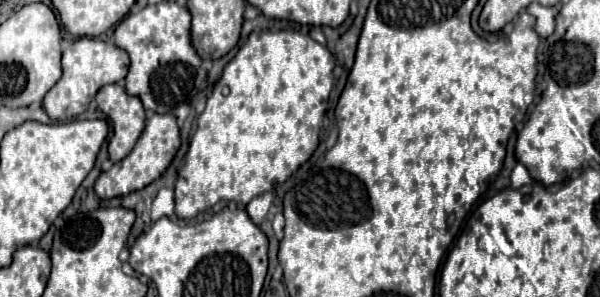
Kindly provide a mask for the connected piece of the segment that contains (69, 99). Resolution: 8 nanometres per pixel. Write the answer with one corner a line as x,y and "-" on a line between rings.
92,37
76,39
62,53
64,73
62,73
60,81
44,97
46,113
50,115
50,119
56,119
56,121
66,121
66,119
72,119
72,117
84,113
86,107
90,105
90,101
94,101
96,93
104,85
118,83
128,75
128,67
130,67
128,53
118,49
114,43
106,43
102,39
92,39

